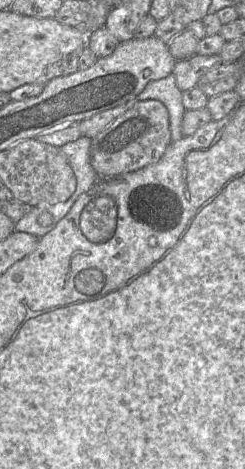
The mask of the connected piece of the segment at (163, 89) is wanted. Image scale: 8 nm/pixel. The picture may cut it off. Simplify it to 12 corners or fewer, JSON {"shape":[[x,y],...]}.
{"shape":[[173,74],[150,82],[135,98],[155,99],[169,114],[172,142],[183,137],[186,108]]}

